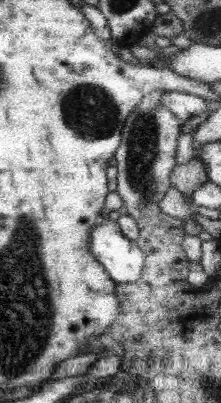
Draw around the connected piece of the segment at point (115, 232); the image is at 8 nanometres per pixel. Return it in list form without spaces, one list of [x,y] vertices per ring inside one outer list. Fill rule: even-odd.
[[[106,219],[90,228],[90,251],[115,283],[135,283],[141,277],[146,255],[122,234],[118,222]]]

